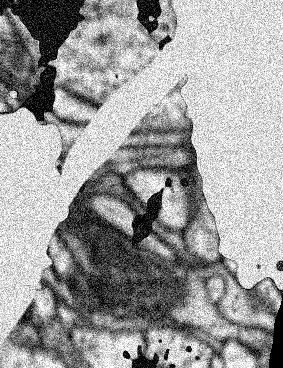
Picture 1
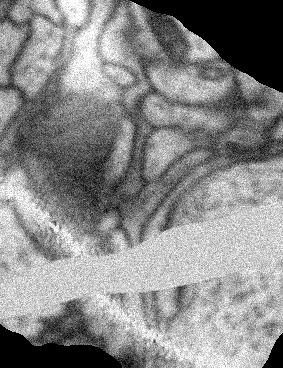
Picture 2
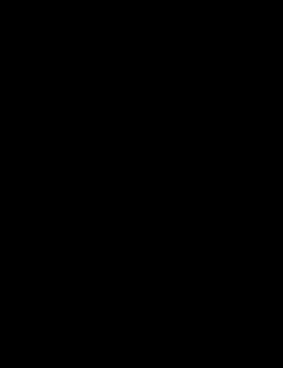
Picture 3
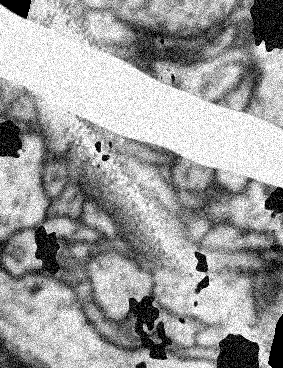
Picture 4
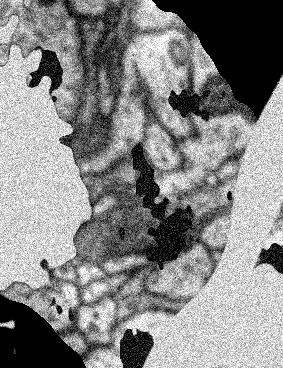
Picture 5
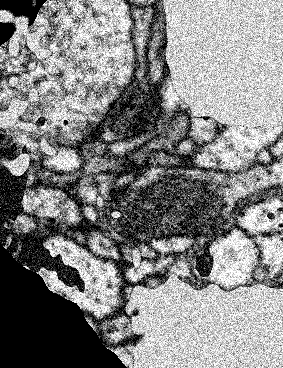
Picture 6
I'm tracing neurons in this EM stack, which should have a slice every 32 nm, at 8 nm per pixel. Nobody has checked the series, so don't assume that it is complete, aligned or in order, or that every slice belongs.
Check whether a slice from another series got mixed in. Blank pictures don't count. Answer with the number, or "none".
none

